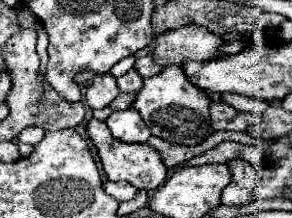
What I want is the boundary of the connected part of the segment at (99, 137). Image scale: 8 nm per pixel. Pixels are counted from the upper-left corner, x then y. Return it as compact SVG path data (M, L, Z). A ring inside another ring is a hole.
M91 118L87 122L87 136L95 144L97 154L101 158L101 164L103 164L103 170L105 170L109 180L113 180L113 182L123 180L123 182L129 182L135 188L145 188L145 190L155 190L165 182L167 168L161 162L159 152L153 150L149 144L125 144L121 140L115 140L111 136L107 124L101 122L101 120L95 120L95 118Z

